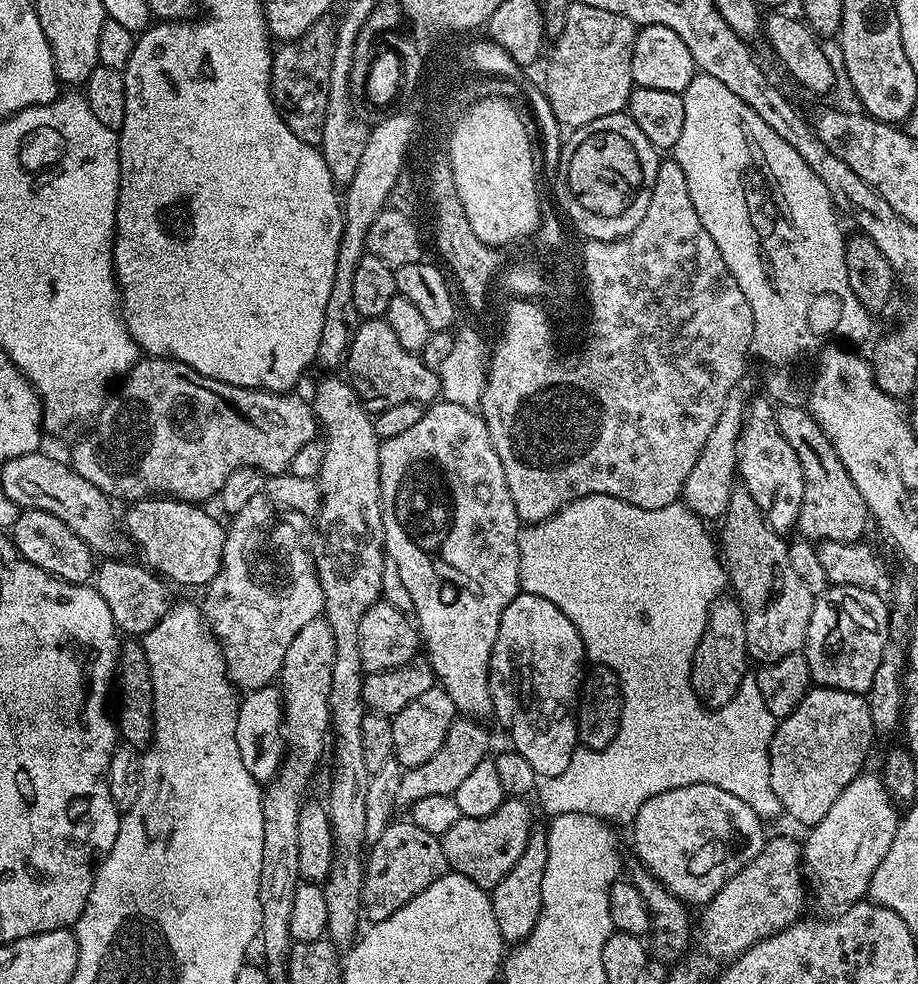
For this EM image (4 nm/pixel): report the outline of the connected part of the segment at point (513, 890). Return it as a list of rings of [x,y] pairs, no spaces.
[[[544,830],[533,831],[526,842],[526,850],[518,862],[510,869],[510,874],[490,889],[494,918],[502,934],[505,945],[515,946],[524,943],[534,930],[542,910],[542,878],[546,878],[546,858],[548,857],[548,833]]]

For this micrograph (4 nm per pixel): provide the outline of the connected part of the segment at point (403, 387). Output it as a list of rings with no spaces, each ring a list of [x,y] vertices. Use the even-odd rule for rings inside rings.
[[[368,318],[361,323],[350,346],[346,376],[370,414],[411,400],[428,406],[441,399],[439,371],[426,366],[423,355],[406,350],[383,318]]]

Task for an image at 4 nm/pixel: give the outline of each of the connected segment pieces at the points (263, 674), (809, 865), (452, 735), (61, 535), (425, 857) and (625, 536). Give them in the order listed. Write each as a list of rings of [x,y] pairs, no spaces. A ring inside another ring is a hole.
[[[281,474],[265,479],[261,492],[231,517],[232,525],[227,525],[220,569],[203,589],[202,611],[222,650],[228,676],[237,689],[269,687],[279,677],[286,650],[298,630],[324,611],[324,595],[314,555],[314,513],[319,506],[320,485],[313,477]]]
[[[868,775],[856,776],[854,782],[838,794],[826,818],[811,825],[809,832],[812,833],[802,840],[802,872],[807,887],[816,888],[816,900],[824,908],[843,910],[868,896],[870,878],[882,858],[886,858],[886,850],[890,850],[890,842],[894,842],[900,824],[898,805],[883,779],[879,775]]]
[[[457,718],[446,734],[446,742],[422,766],[407,769],[399,783],[397,805],[411,806],[418,802],[418,798],[427,798],[433,794],[455,796],[458,785],[478,766],[478,762],[489,759],[488,732],[483,728],[481,721],[476,718]]]
[[[26,508],[21,511],[20,517],[11,526],[10,539],[26,562],[34,562],[42,570],[46,570],[52,576],[62,578],[66,582],[75,584],[87,584],[93,579],[98,563],[92,548],[62,518],[54,518],[54,514],[46,514],[46,510],[34,510]]]
[[[408,818],[393,819],[383,830],[382,836],[376,842],[371,843],[370,849],[372,850],[369,853],[367,851],[366,854],[364,888],[360,892],[360,902],[363,915],[367,919],[369,916],[372,924],[390,918],[390,914],[394,914],[394,910],[406,906],[406,902],[410,902],[410,898],[422,894],[422,890],[426,890],[426,886],[438,882],[438,878],[442,878],[444,873],[449,871],[446,854],[442,854],[440,837],[430,834],[430,830],[422,830],[422,826],[412,823]]]
[[[587,496],[581,500],[575,500],[568,504],[561,512],[554,513],[549,520],[543,520],[540,524],[529,524],[520,533],[520,586],[523,591],[534,594],[538,598],[546,598],[546,602],[554,602],[566,618],[578,630],[578,634],[584,643],[584,655],[593,665],[614,670],[614,674],[620,680],[620,725],[614,742],[605,748],[577,747],[570,758],[570,766],[562,770],[562,774],[549,776],[539,785],[538,797],[540,804],[548,811],[549,817],[558,814],[590,814],[594,818],[603,820],[609,825],[631,825],[632,819],[642,810],[642,802],[646,798],[654,798],[654,794],[662,794],[666,790],[674,790],[682,786],[694,786],[695,784],[709,784],[718,786],[718,790],[726,790],[726,794],[734,794],[742,798],[765,821],[772,820],[776,815],[781,815],[782,809],[774,790],[770,786],[770,742],[772,735],[776,733],[777,720],[766,710],[766,702],[762,702],[762,690],[758,690],[755,675],[745,675],[742,685],[742,694],[735,700],[715,710],[707,707],[696,696],[692,689],[692,659],[696,653],[698,642],[706,630],[708,611],[712,609],[712,603],[726,588],[726,568],[718,562],[718,544],[707,532],[705,521],[690,511],[687,504],[677,502],[670,506],[662,506],[662,510],[642,510],[642,506],[634,506],[625,500],[610,498],[609,496]]]

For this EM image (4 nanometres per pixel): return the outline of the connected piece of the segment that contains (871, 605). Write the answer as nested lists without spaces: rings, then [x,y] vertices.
[[[831,585],[822,595],[815,597],[812,602],[810,626],[806,634],[806,642],[802,649],[808,659],[810,674],[813,681],[822,688],[837,688],[847,692],[867,694],[870,682],[874,682],[874,674],[878,666],[882,666],[882,654],[888,645],[888,614],[890,604],[887,599],[880,597],[879,591],[863,588],[862,586]]]

